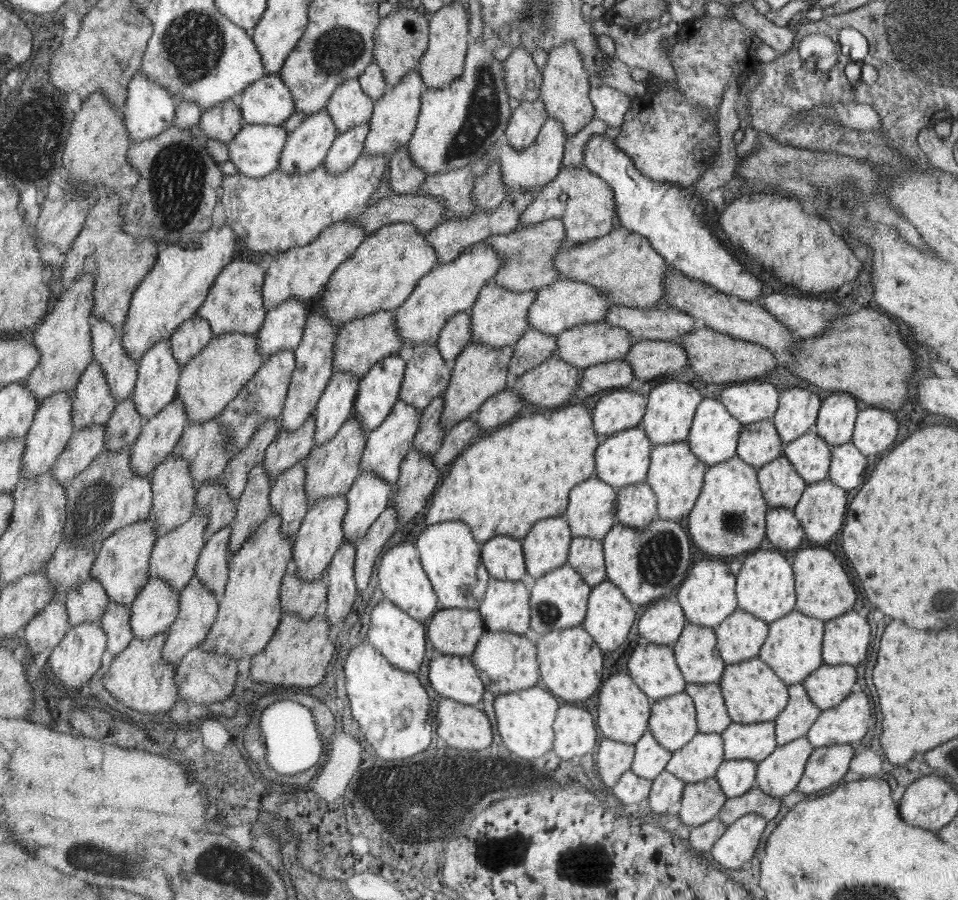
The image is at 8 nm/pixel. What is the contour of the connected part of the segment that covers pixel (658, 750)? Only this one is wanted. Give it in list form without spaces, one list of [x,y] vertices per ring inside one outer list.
[[[647,731],[634,746],[636,753],[631,771],[651,781],[665,771],[665,766],[673,756],[673,751],[666,750],[650,731]]]

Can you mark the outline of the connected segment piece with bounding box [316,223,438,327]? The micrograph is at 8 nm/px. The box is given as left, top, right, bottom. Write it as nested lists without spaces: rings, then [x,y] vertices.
[[[406,223],[382,226],[362,241],[353,256],[332,274],[326,289],[316,299],[316,308],[322,309],[323,315],[328,315],[339,327],[381,310],[395,311],[437,264],[434,246],[416,226]]]

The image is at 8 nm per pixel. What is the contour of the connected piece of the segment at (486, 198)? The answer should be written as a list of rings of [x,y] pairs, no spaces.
[[[498,161],[485,170],[485,173],[476,176],[475,189],[470,198],[475,202],[475,211],[490,211],[495,209],[507,196],[501,166]]]

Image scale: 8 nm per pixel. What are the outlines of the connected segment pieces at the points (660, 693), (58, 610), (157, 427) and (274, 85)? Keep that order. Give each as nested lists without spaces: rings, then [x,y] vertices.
[[[644,642],[628,660],[628,673],[654,701],[678,694],[688,684],[668,645]]]
[[[63,600],[49,602],[24,629],[28,646],[28,661],[34,662],[34,656],[46,648],[54,648],[69,629],[69,614]]]
[[[180,399],[166,405],[160,413],[144,422],[140,435],[131,446],[130,468],[137,475],[148,476],[170,456],[188,425],[189,416]]]
[[[268,74],[245,89],[238,96],[237,103],[243,112],[244,124],[282,125],[295,113],[295,98],[278,74]]]

